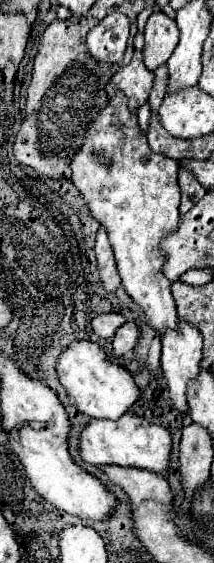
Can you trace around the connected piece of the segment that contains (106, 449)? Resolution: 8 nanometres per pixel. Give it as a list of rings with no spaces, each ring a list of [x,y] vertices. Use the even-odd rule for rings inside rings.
[[[133,412],[123,414],[119,420],[97,420],[89,418],[81,430],[79,438],[79,452],[81,458],[89,464],[119,464],[119,466],[135,466],[145,468],[151,472],[163,472],[169,462],[171,452],[171,436],[169,432],[159,426],[151,424]]]

